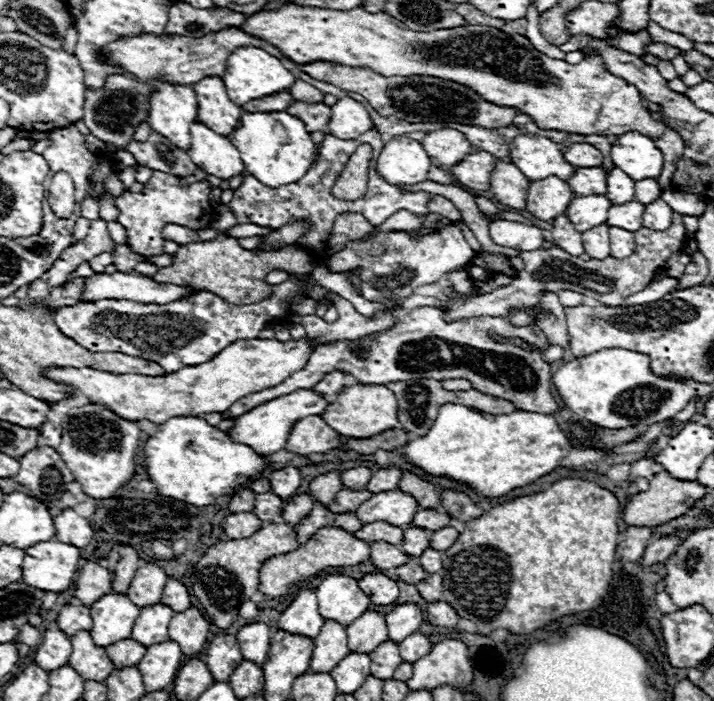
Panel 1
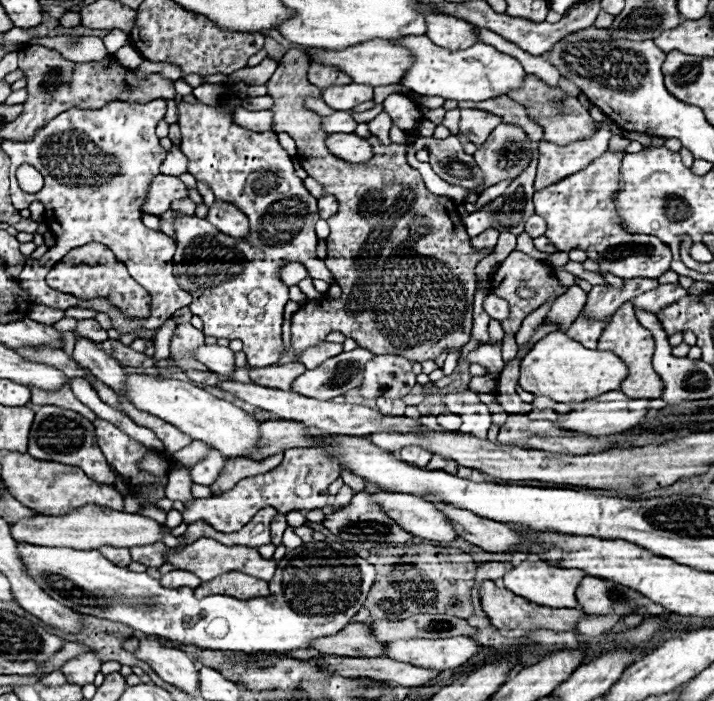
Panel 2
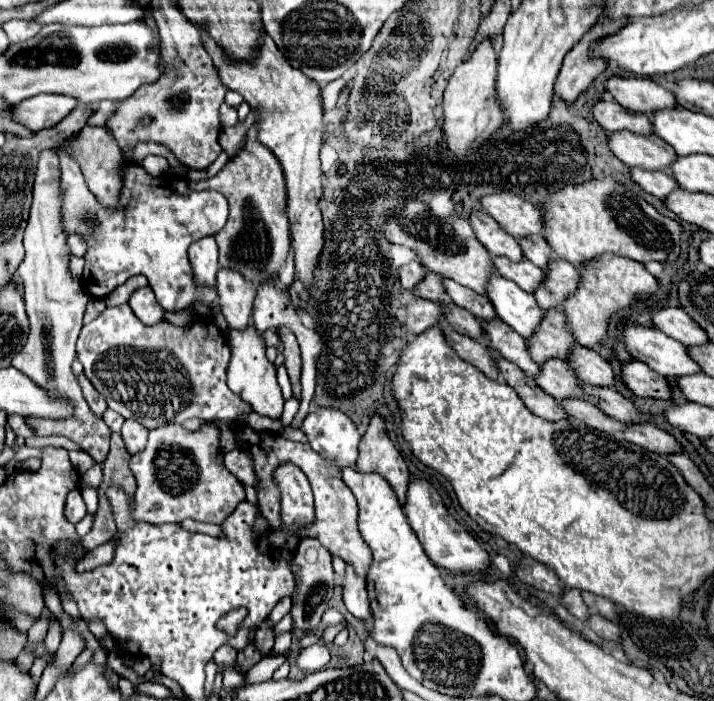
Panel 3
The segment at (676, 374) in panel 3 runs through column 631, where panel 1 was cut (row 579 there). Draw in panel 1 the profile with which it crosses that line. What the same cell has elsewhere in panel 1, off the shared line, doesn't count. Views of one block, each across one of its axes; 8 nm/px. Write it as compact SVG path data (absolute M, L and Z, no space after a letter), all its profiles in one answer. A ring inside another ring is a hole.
M328 576L316 588L318 612L324 614L324 620L340 622L348 628L360 614L370 608L370 598L362 594L358 582L350 576Z

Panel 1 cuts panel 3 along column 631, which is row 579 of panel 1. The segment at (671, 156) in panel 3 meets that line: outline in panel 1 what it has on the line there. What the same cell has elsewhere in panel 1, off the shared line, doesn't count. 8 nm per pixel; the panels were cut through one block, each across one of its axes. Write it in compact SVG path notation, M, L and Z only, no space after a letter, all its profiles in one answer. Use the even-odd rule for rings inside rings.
M142 564L134 574L126 596L136 602L138 608L154 606L156 602L160 602L160 594L166 580L168 576L162 568L158 568L156 564Z

